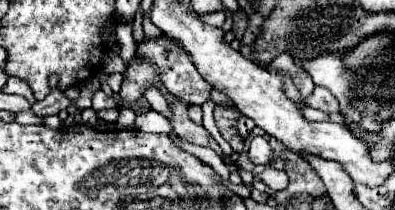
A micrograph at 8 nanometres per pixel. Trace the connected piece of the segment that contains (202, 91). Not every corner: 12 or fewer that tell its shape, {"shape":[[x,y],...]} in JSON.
{"shape":[[170,37],[148,39],[136,57],[152,59],[166,89],[202,105],[210,83]]}

